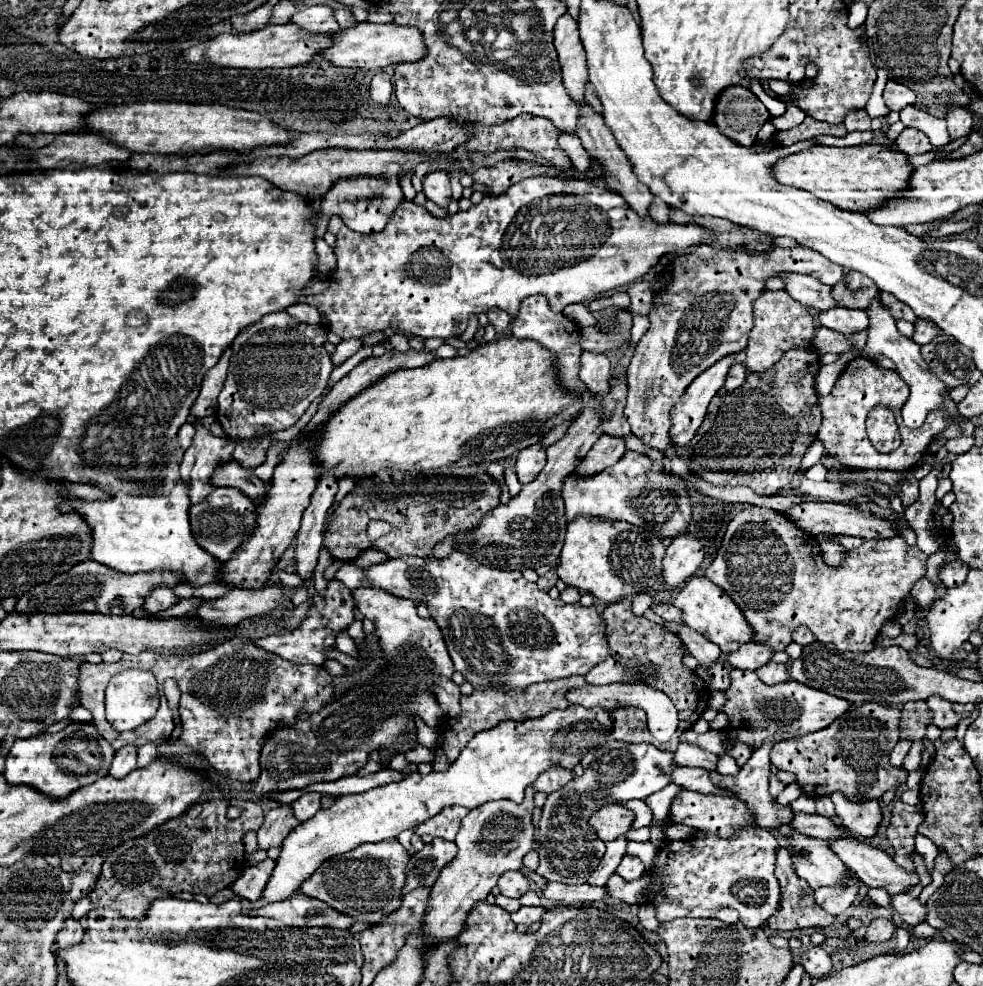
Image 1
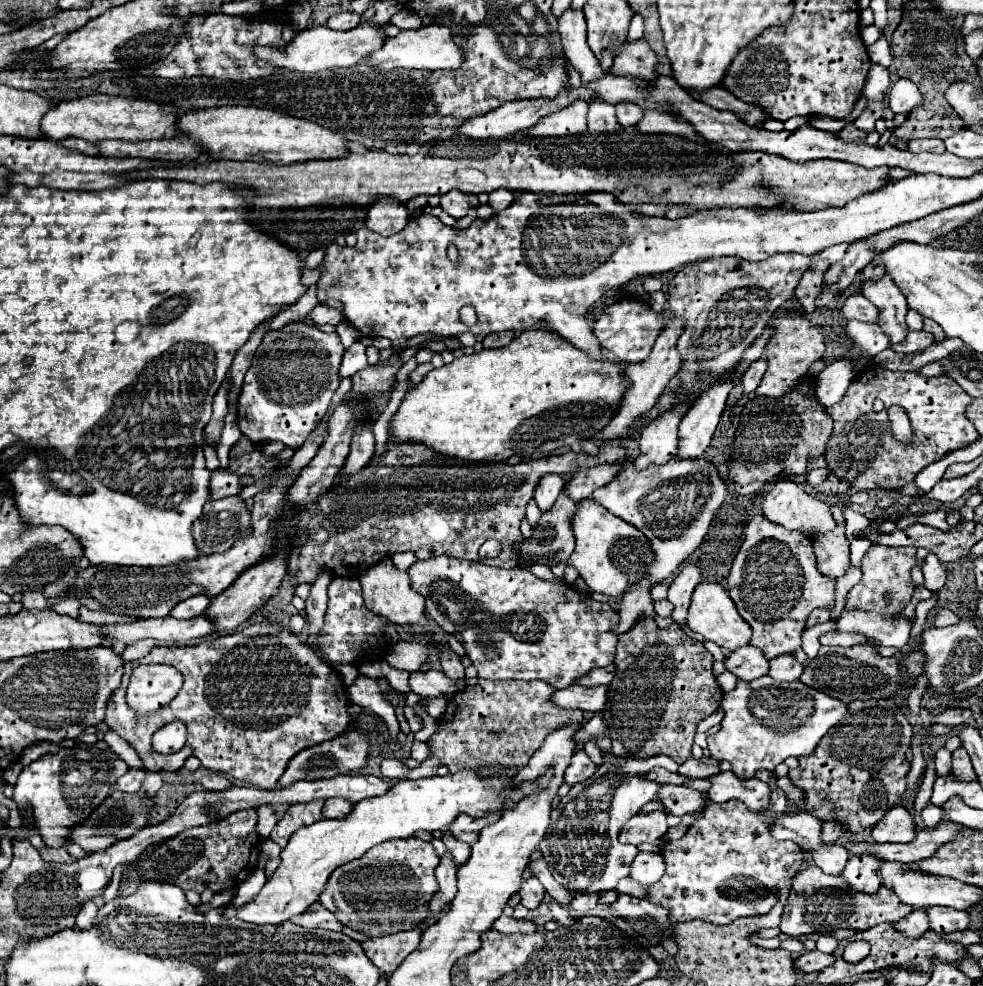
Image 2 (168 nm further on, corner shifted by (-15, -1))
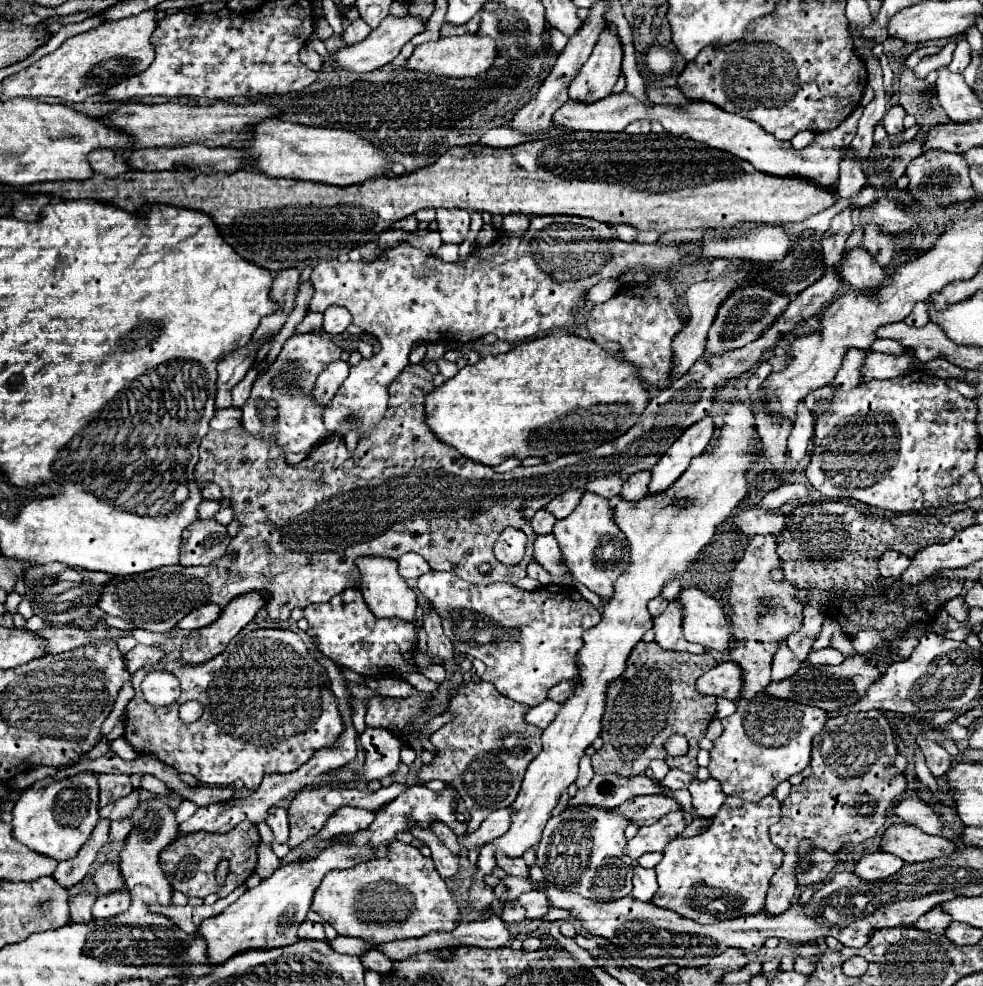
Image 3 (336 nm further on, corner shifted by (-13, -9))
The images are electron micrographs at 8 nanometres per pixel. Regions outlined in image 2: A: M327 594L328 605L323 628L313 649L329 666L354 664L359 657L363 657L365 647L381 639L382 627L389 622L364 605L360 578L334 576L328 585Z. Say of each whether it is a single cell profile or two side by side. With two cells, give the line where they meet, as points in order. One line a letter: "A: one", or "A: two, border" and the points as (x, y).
A: one

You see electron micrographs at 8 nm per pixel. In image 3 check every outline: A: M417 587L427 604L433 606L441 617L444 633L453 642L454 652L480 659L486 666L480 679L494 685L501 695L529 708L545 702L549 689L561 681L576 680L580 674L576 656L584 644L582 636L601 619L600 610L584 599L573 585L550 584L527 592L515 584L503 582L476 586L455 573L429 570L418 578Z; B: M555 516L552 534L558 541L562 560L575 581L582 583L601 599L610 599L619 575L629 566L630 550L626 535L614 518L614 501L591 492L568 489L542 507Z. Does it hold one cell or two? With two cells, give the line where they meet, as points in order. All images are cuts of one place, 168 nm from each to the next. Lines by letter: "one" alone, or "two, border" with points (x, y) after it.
A: one
B: two, border (584, 492), (572, 511), (563, 518), (556, 520)

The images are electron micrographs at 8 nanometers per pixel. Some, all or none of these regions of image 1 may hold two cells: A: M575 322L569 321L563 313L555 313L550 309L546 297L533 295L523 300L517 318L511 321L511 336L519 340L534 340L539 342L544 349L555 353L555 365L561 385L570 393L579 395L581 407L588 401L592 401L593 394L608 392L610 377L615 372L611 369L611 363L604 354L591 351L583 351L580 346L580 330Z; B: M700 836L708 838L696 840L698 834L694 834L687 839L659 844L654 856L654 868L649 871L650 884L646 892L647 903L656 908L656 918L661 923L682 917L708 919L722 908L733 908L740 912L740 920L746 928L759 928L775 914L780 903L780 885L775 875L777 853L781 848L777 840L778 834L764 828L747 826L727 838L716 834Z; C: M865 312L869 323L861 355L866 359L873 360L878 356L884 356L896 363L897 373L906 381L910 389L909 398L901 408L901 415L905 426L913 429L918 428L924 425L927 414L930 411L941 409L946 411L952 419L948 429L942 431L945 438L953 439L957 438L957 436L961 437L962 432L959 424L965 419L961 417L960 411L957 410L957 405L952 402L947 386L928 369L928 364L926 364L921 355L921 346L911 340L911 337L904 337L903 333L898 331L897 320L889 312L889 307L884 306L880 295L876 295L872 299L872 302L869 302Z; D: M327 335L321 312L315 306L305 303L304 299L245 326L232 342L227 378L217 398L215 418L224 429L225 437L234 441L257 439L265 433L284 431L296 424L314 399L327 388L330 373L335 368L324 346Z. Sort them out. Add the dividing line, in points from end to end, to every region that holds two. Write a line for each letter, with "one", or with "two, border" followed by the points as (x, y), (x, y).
A: two, border (583, 351), (579, 356), (577, 376), (584, 387), (593, 393)
B: one
C: one
D: two, border (284, 311), (304, 323), (322, 324)

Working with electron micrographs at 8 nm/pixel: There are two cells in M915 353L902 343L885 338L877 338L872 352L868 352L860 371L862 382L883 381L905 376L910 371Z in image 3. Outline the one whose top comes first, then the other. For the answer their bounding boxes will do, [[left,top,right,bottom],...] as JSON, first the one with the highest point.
[[872,338,907,355],[861,349,915,383]]

